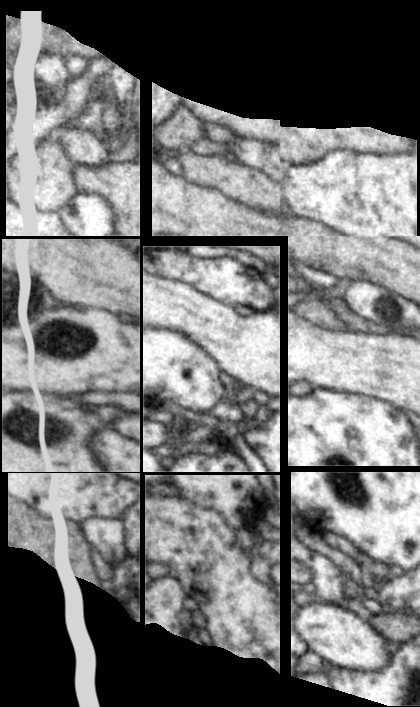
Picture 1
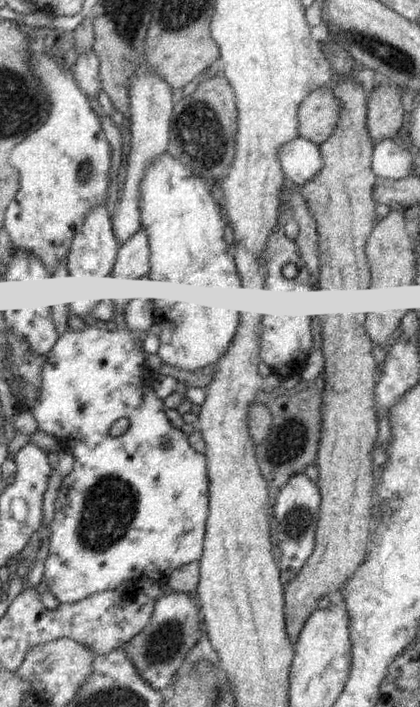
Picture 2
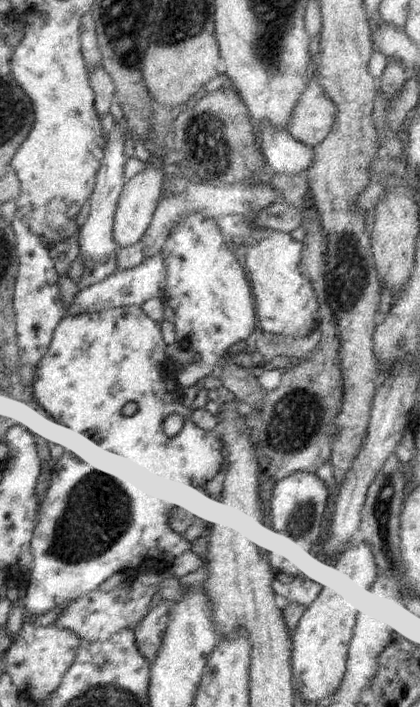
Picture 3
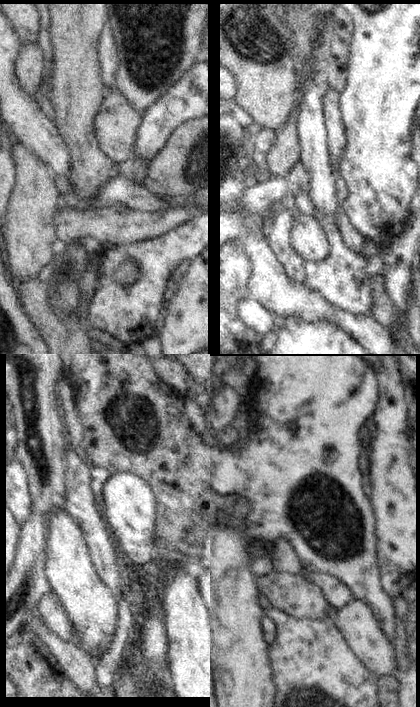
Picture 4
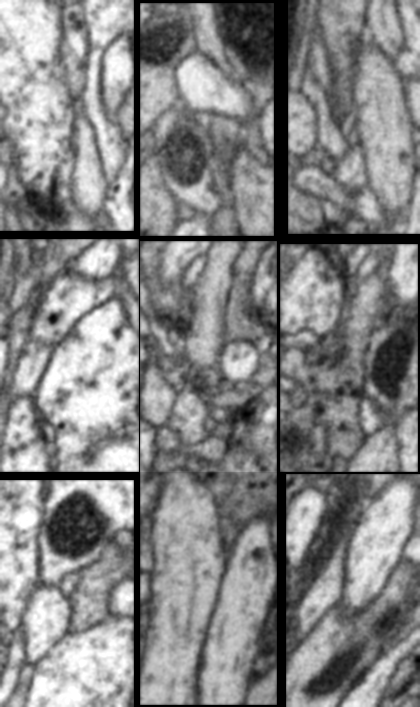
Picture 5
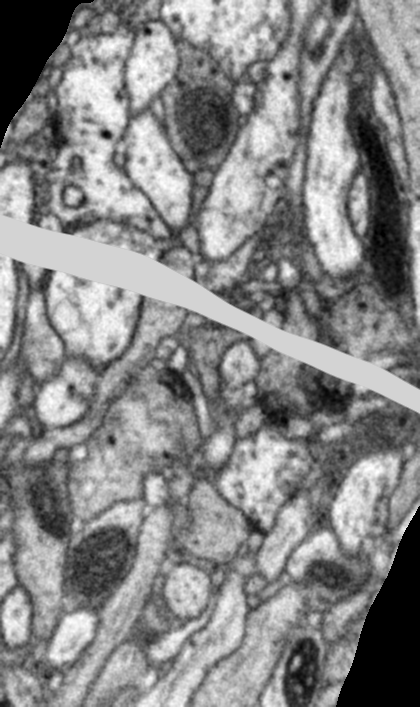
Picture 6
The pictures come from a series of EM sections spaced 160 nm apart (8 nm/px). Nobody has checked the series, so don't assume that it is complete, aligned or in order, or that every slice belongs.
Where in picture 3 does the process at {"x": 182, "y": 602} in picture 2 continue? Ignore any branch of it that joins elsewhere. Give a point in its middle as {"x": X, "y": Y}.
{"x": 149, "y": 633}

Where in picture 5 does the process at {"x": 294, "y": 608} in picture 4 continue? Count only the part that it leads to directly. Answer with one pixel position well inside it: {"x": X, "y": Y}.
{"x": 129, "y": 599}

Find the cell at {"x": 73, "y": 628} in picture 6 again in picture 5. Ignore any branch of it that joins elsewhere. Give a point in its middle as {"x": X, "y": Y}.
{"x": 206, "y": 89}

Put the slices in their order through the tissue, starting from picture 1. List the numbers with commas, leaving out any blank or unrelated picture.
1, 2, 3, 4, 5, 6

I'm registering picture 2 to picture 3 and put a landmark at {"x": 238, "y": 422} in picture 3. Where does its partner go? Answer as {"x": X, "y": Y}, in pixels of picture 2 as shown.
{"x": 232, "y": 442}

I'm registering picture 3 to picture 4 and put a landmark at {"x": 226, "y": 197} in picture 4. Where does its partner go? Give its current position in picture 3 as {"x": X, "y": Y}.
{"x": 205, "y": 187}

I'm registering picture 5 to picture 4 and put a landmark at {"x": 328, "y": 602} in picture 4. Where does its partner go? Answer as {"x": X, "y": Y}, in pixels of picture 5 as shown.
{"x": 79, "y": 608}

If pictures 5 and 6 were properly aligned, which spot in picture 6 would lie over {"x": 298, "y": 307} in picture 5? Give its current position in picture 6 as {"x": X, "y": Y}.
{"x": 266, "y": 450}

